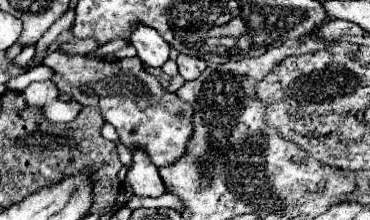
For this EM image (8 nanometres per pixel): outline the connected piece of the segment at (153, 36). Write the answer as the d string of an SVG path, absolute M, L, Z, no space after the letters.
M142 23L134 25L130 43L136 47L142 63L148 67L162 67L168 61L170 45L166 45L160 33L156 29L150 29L148 25L142 25Z

